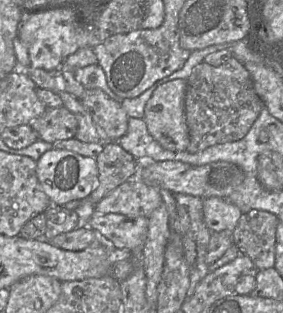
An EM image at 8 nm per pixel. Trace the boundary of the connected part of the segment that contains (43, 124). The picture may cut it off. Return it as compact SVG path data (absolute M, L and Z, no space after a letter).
M64 106L47 108L28 125L34 129L40 140L51 144L75 138L78 129L76 117Z

